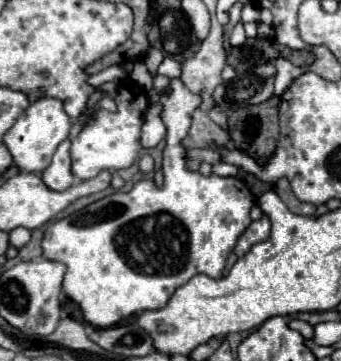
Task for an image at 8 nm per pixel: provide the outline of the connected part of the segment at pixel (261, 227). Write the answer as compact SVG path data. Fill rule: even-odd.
M263 214L259 220L253 220L253 222L245 228L245 232L239 236L237 246L235 246L235 254L241 258L243 254L247 254L247 252L251 250L253 244L267 240L269 234L271 234L271 222L269 222L269 218Z

